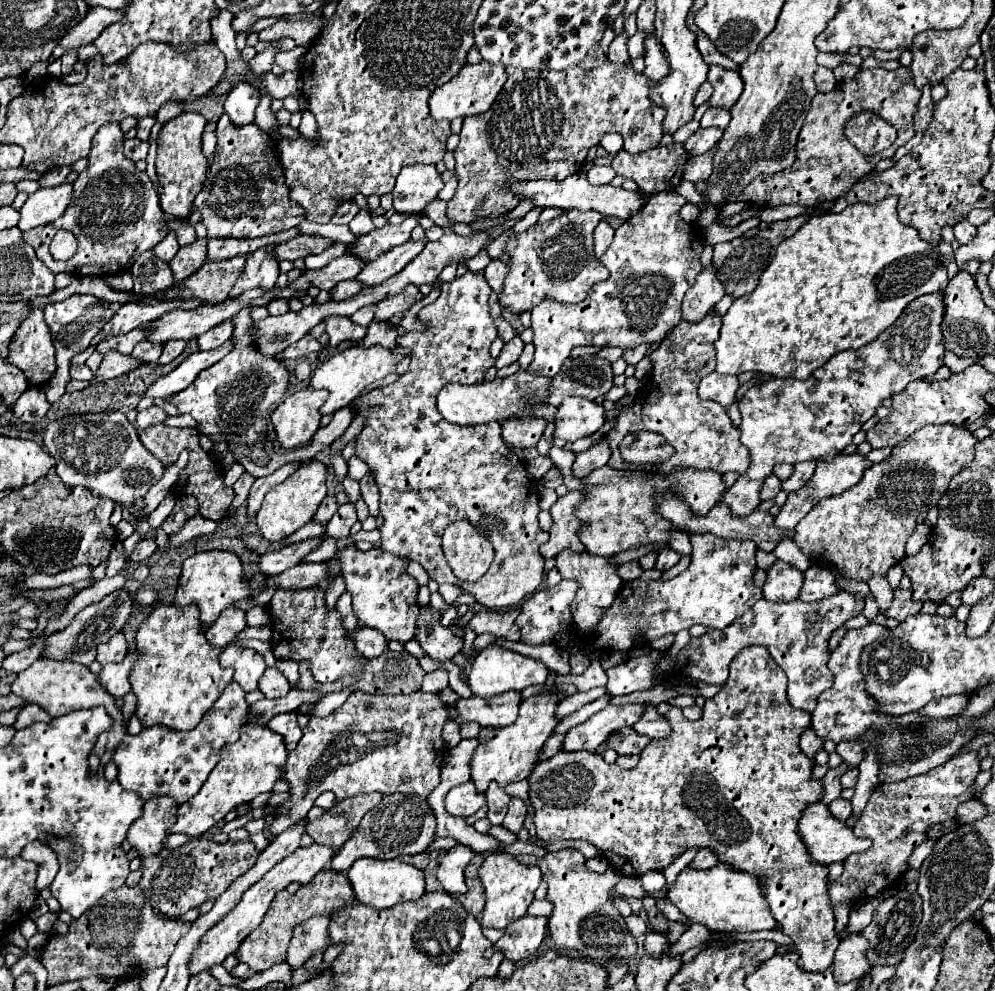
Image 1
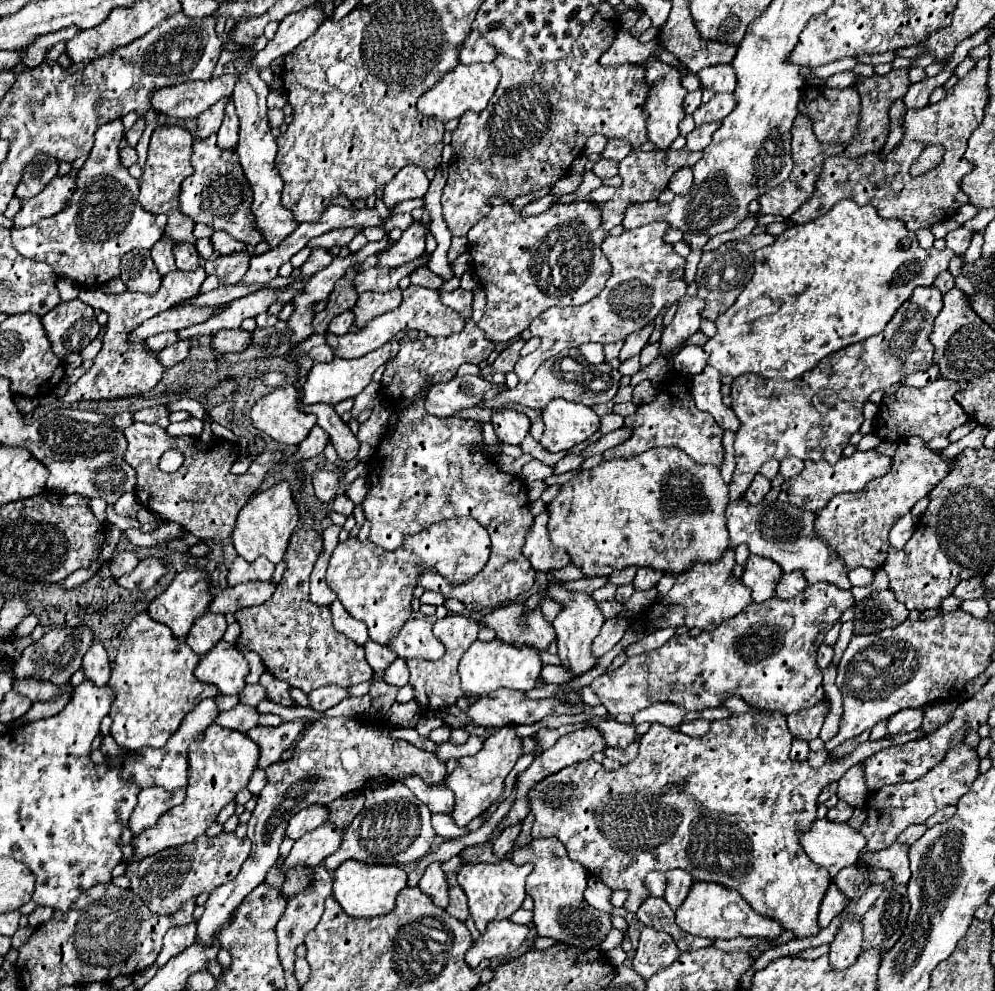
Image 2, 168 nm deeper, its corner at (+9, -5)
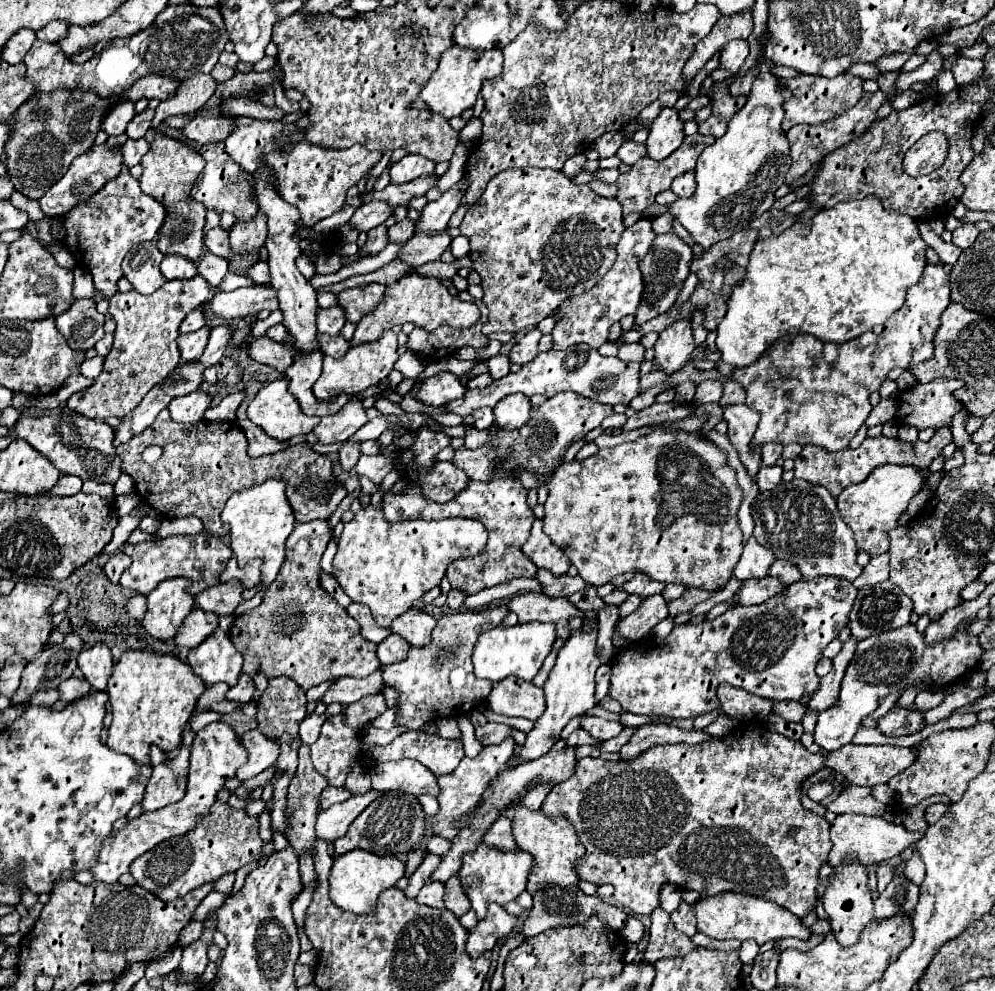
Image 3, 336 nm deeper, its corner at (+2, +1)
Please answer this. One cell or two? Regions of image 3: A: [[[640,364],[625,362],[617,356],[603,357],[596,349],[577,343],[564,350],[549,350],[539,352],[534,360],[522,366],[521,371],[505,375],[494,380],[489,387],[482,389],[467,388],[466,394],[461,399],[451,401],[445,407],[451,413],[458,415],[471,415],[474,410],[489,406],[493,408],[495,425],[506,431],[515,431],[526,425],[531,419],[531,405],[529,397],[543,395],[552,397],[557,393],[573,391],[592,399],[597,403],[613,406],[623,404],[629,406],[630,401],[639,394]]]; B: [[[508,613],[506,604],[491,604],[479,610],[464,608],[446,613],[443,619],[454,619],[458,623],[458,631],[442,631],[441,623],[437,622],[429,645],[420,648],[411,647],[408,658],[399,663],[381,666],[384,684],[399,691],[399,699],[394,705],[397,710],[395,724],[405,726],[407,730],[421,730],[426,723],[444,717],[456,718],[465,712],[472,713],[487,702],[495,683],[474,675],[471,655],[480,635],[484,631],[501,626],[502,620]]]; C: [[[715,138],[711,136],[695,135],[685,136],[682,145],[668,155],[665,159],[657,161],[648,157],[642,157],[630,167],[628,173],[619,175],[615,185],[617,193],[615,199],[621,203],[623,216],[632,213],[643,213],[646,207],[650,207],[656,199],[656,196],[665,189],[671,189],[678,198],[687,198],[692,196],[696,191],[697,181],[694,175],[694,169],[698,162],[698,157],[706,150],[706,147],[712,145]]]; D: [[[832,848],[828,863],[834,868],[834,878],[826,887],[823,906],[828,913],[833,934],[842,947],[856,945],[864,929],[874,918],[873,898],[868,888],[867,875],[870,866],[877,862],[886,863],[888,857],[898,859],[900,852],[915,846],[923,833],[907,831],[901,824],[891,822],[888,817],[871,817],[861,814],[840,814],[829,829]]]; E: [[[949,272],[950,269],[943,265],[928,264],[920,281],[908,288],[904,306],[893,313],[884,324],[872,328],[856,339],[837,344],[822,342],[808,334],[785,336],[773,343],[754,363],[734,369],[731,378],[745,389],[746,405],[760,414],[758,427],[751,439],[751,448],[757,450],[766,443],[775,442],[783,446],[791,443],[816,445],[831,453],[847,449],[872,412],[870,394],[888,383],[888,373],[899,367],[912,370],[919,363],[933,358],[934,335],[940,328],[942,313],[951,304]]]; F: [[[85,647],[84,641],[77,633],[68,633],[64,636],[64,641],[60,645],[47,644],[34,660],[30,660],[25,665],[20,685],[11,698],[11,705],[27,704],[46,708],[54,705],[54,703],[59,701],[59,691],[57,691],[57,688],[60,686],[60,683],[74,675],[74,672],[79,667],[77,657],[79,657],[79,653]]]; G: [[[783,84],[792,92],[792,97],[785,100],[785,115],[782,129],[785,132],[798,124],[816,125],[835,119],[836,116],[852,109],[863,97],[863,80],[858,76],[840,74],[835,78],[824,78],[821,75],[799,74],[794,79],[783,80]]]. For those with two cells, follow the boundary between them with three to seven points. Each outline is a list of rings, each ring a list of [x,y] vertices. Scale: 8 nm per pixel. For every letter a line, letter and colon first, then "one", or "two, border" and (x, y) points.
A: two, border (528, 398), (522, 393), (513, 392), (504, 396), (493, 408)
B: one
C: two, border (693, 170), (679, 174), (671, 182), (670, 188)
D: two, border (866, 866), (852, 855), (849, 855), (839, 866), (834, 868)
E: one
F: two, border (56, 689), (38, 689), (27, 699), (27, 703)
G: one

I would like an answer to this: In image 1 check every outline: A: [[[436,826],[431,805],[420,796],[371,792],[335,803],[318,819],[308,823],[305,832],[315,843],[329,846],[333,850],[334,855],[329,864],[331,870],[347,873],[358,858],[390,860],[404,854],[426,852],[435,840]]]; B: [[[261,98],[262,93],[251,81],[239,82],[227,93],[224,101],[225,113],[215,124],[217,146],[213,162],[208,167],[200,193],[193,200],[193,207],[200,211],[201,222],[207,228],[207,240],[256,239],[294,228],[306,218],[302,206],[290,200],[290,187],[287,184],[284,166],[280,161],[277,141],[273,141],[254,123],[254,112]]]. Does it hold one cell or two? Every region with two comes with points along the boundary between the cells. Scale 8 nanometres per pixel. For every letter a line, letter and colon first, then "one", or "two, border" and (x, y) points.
A: two, border (385, 795), (376, 807), (370, 809), (361, 818), (355, 830), (334, 854)
B: two, border (224, 113), (233, 123), (238, 125), (253, 123)

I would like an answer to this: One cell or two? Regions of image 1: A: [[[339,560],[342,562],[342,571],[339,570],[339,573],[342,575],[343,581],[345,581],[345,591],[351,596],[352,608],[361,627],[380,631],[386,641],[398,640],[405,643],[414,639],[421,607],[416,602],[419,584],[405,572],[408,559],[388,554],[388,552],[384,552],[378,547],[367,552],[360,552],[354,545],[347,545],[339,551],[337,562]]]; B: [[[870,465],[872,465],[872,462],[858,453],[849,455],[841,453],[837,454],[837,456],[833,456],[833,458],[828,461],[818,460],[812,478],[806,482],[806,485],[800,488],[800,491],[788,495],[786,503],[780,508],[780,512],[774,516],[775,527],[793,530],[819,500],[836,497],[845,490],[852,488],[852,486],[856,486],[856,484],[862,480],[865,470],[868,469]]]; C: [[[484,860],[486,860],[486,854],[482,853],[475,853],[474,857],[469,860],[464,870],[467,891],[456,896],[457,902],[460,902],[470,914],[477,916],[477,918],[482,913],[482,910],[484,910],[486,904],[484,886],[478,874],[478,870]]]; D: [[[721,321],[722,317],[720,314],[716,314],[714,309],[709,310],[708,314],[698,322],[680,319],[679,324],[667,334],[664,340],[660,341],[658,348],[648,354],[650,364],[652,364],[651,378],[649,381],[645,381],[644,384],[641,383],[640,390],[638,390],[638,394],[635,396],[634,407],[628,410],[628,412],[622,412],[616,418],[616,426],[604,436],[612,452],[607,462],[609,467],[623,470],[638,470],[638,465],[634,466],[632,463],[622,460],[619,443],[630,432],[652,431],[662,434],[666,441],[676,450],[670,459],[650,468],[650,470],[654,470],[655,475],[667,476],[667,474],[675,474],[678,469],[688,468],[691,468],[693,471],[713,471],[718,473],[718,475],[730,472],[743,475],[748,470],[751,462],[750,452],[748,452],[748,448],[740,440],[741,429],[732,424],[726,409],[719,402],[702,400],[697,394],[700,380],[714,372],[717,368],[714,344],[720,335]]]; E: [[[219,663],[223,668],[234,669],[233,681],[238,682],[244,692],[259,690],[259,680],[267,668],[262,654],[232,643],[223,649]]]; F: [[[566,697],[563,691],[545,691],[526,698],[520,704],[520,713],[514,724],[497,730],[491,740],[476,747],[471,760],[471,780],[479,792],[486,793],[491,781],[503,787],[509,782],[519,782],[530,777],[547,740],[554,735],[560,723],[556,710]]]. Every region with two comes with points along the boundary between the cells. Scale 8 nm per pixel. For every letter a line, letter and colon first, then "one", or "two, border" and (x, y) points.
A: one
B: one
C: one
D: one
E: one
F: one

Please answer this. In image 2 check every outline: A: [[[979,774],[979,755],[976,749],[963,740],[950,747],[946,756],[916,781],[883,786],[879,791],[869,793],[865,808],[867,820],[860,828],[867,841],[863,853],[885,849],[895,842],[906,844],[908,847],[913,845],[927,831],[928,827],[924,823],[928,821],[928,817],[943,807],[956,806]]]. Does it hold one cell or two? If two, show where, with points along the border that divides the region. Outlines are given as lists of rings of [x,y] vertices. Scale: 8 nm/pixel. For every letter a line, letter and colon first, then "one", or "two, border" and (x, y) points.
A: two, border (923, 823), (910, 824), (896, 838), (896, 841)

